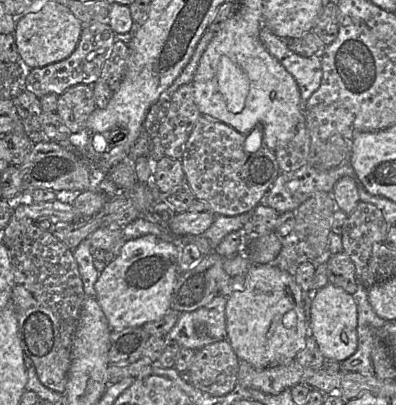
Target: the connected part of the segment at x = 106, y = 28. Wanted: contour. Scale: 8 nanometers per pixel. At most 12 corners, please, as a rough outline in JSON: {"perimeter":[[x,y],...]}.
{"perimeter":[[107,23],[84,25],[74,52],[29,70],[25,90],[40,99],[92,87],[114,42]]}

